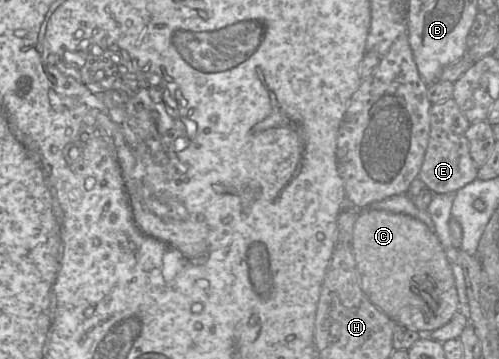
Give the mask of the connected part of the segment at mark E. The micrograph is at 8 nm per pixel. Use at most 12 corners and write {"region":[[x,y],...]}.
{"region":[[451,97],[431,105],[419,179],[434,194],[477,179]]}

